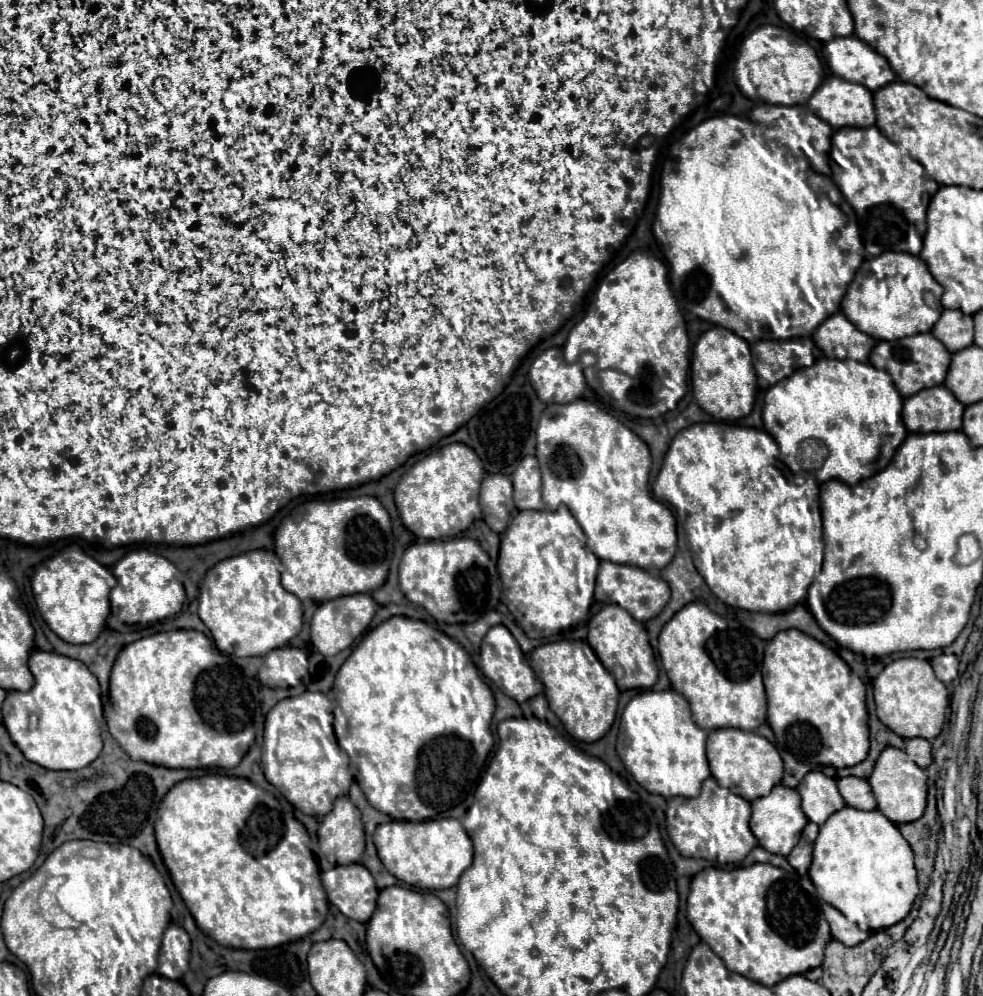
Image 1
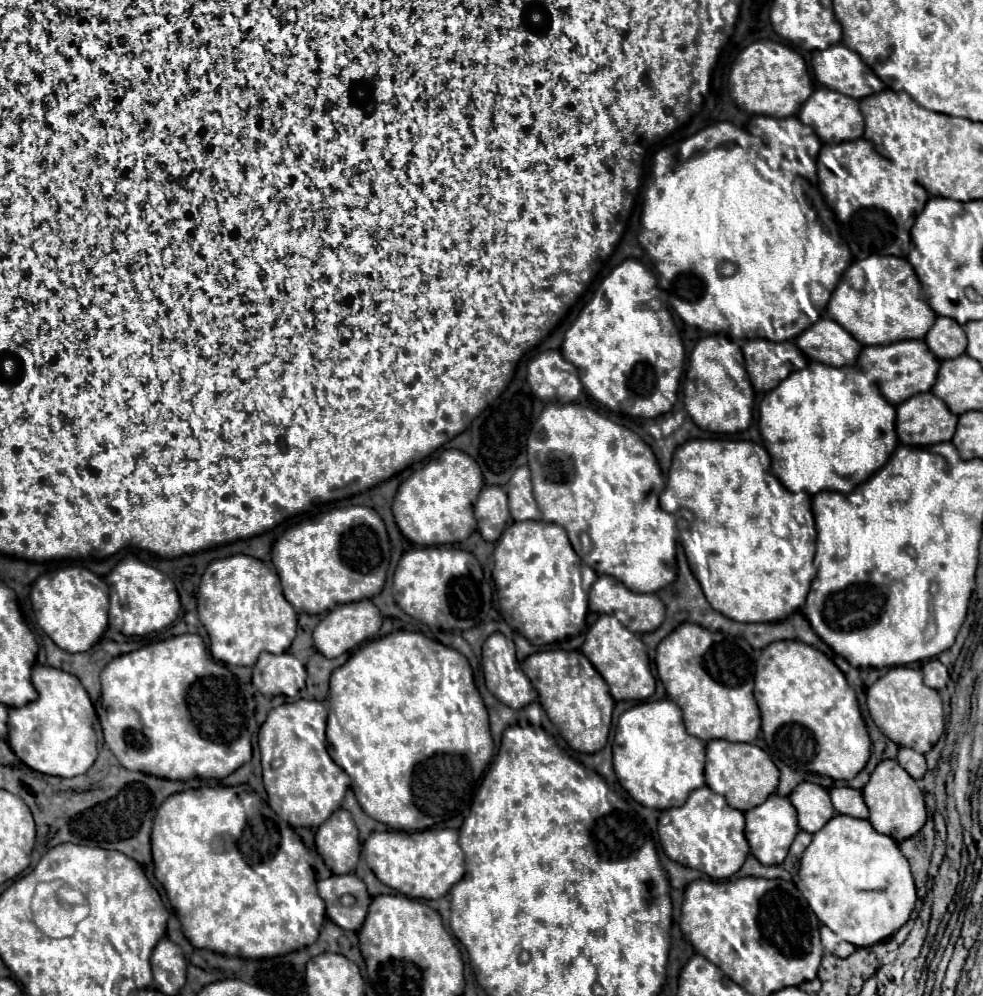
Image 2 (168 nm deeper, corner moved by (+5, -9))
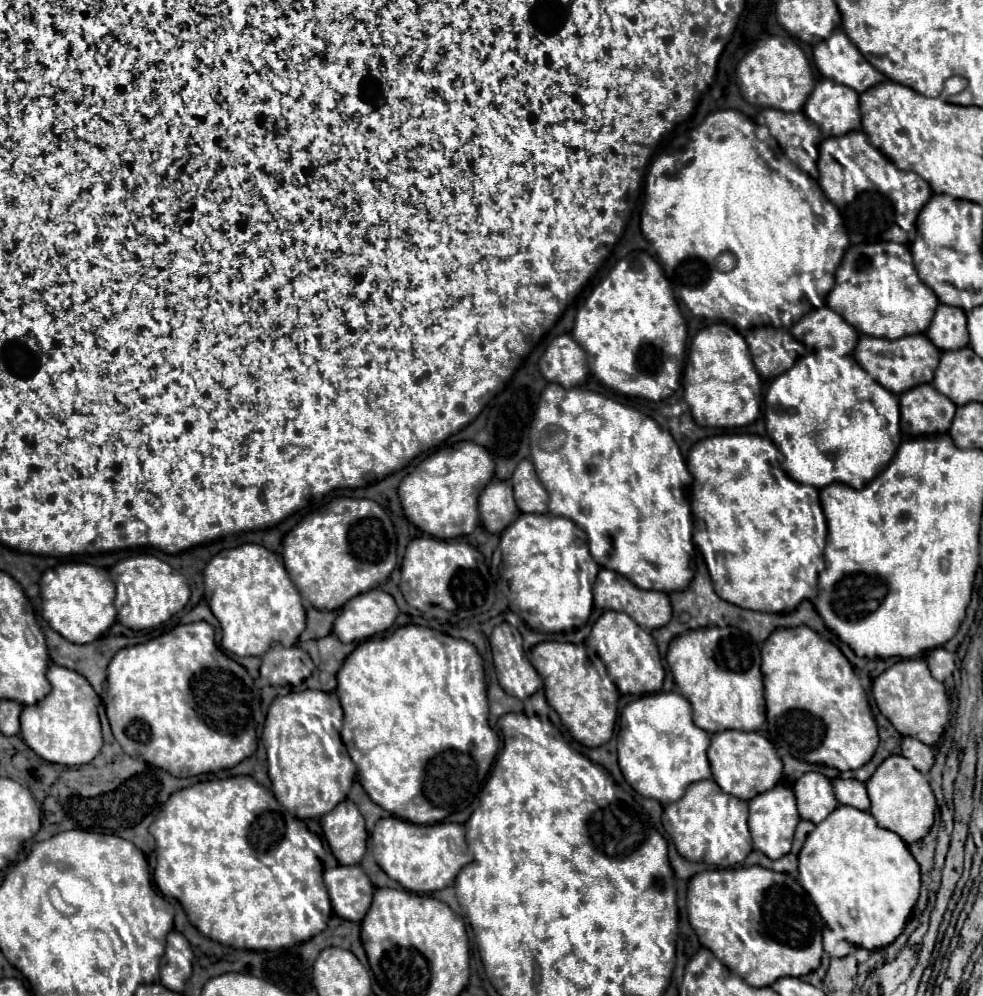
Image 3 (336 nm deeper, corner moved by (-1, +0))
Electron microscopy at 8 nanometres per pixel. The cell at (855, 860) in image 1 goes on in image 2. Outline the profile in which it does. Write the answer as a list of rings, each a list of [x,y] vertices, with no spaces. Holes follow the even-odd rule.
[[[836,814],[834,818],[830,818],[826,826],[812,836],[810,846],[800,858],[796,886],[821,924],[828,926],[834,934],[838,934],[842,940],[850,942],[856,948],[880,944],[882,940],[898,932],[908,922],[916,902],[916,888],[910,866],[908,860],[902,856],[898,844],[890,836],[876,832],[868,820],[844,814]]]

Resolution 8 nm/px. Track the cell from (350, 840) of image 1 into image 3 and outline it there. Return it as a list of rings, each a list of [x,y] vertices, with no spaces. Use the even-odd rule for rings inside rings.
[[[352,801],[338,803],[328,815],[322,817],[322,831],[340,865],[358,865],[366,851],[364,817]]]

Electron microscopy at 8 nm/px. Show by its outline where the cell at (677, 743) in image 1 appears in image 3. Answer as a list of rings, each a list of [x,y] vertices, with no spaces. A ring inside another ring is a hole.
[[[674,691],[644,695],[644,697],[628,703],[620,715],[618,763],[620,763],[622,775],[636,793],[640,793],[642,797],[658,799],[662,805],[674,803],[676,799],[680,799],[680,795],[684,795],[684,791],[690,783],[710,779],[710,763],[706,757],[708,745],[710,745],[710,735],[704,729],[694,725],[690,703]]]

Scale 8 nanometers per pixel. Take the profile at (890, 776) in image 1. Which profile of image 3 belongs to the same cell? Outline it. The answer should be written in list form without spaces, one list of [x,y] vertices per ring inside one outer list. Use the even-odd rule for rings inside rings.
[[[890,755],[888,759],[884,759],[874,771],[874,775],[866,781],[866,789],[872,801],[870,813],[874,815],[878,825],[898,833],[904,843],[914,843],[930,831],[936,811],[934,793],[926,775],[916,771],[914,765],[902,755]]]

